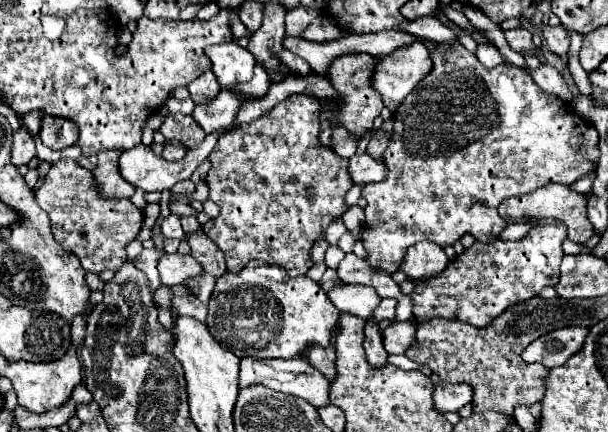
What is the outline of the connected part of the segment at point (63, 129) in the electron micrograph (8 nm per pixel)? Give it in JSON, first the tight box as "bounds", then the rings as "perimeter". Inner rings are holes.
{"bounds":[37,114,79,150],"perimeter":[[[45,114],[37,136],[41,138],[41,142],[45,146],[49,146],[53,150],[65,150],[77,142],[77,134],[79,134],[79,128],[75,128],[75,124],[71,124],[71,120],[59,120],[57,116]]]}

